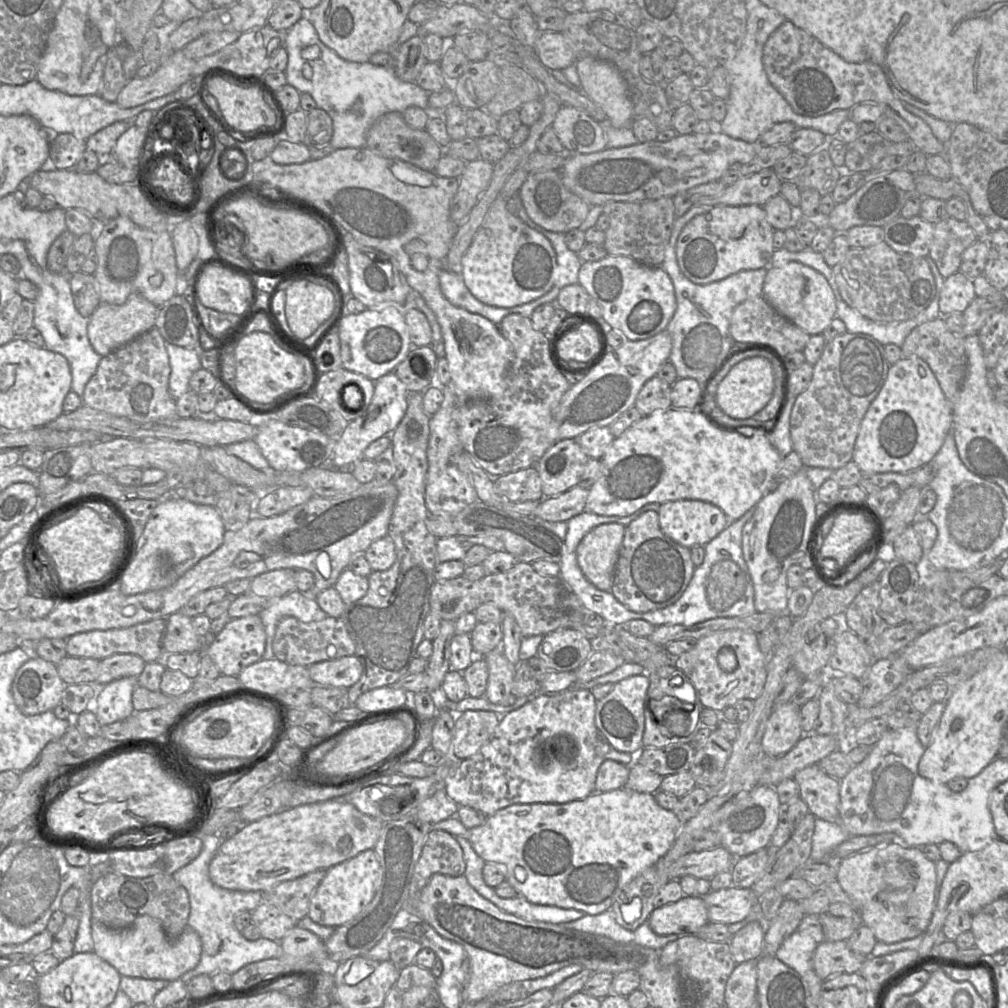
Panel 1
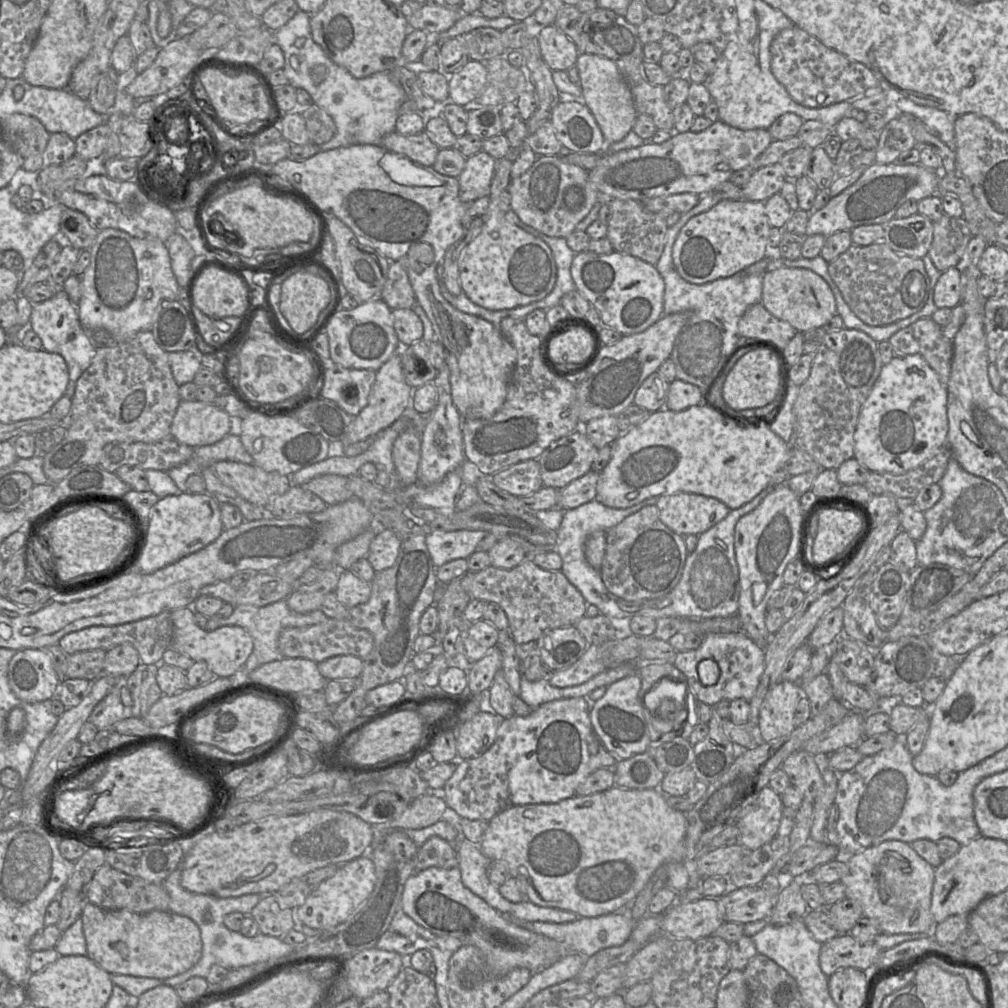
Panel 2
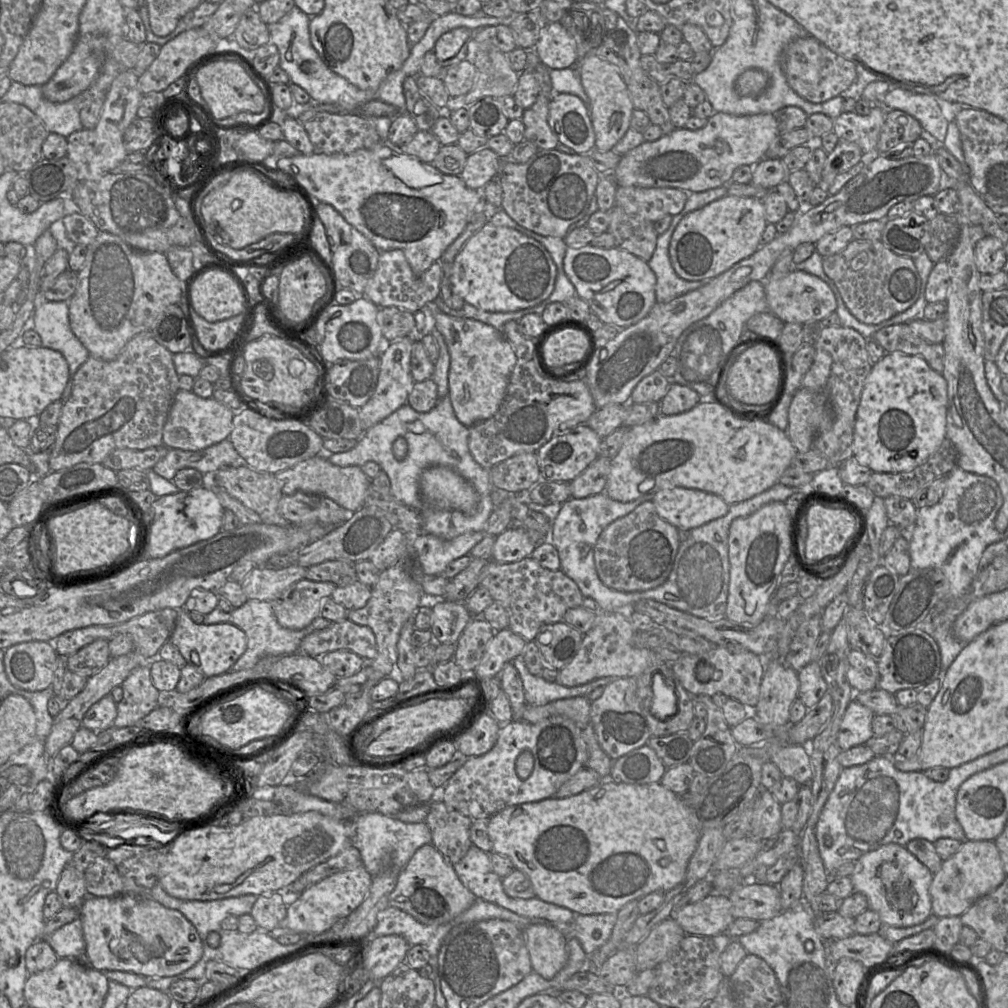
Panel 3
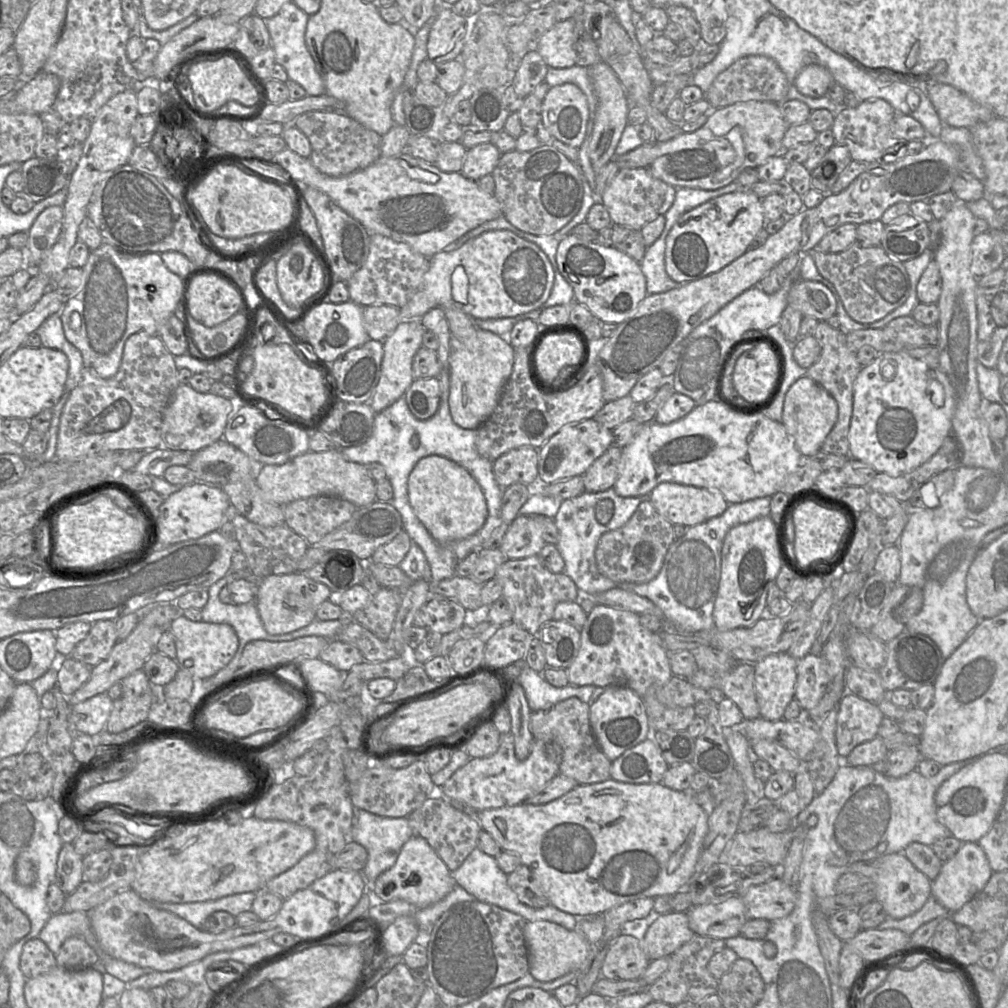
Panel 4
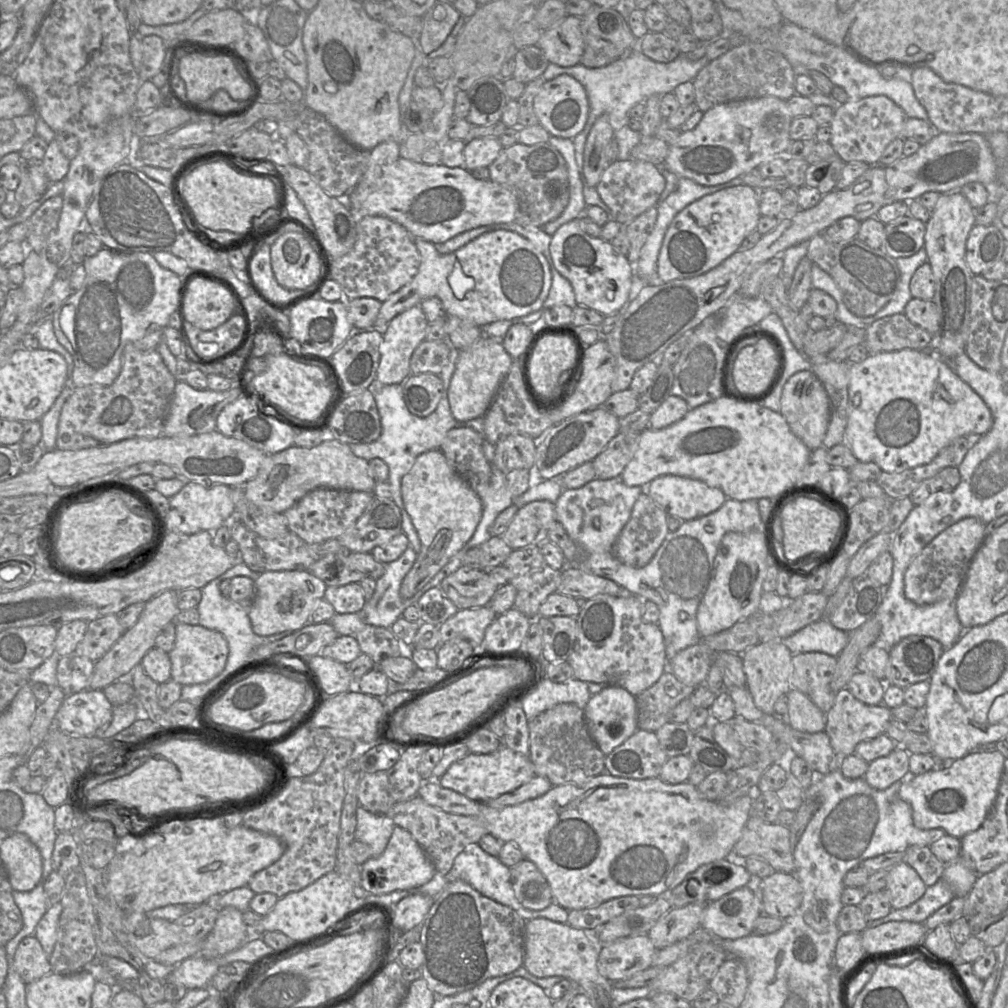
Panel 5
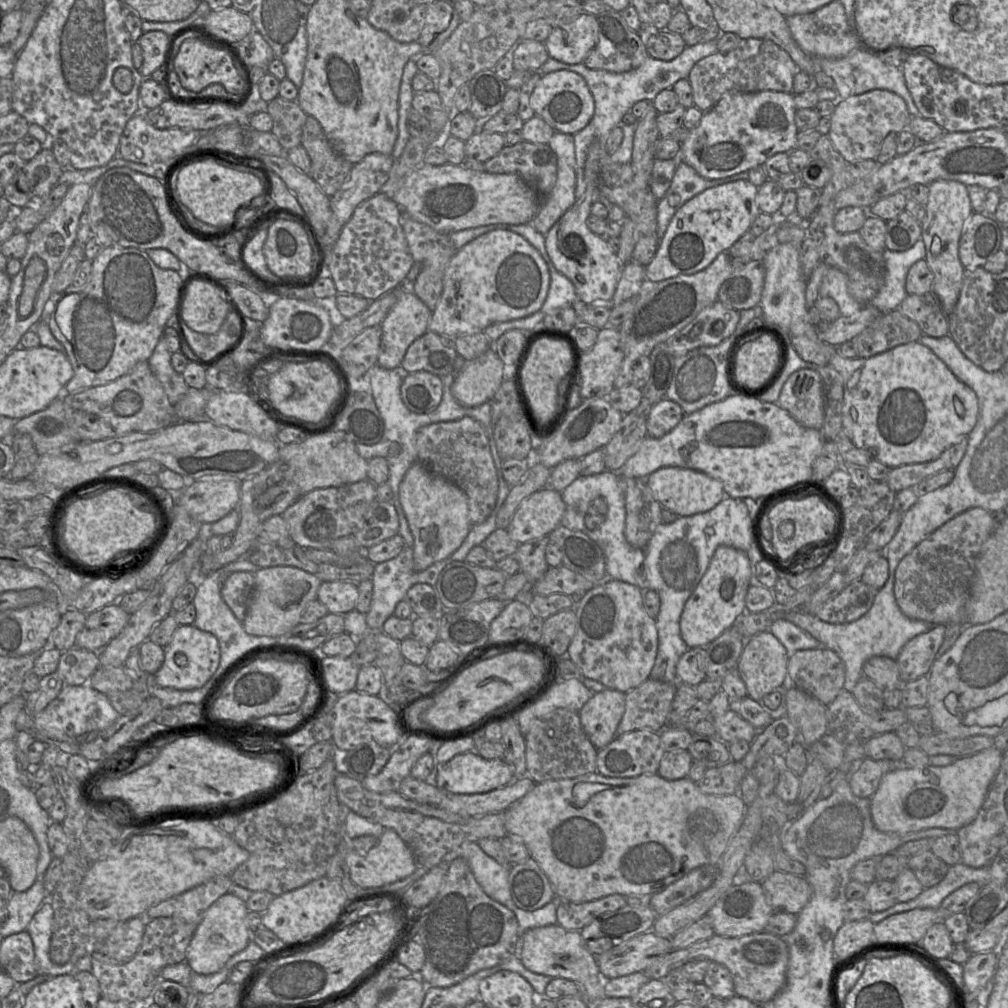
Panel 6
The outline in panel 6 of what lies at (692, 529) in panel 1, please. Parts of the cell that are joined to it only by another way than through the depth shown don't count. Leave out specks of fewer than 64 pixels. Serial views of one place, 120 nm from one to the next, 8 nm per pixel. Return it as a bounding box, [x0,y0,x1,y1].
[646,468,726,517]

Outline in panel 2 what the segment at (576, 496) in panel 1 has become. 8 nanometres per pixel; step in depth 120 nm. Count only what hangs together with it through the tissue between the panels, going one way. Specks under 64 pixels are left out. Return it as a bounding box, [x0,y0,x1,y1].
[557,470,599,511]

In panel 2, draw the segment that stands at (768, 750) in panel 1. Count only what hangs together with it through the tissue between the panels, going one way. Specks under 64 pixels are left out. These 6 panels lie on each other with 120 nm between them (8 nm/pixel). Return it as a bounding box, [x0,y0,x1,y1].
[758,680,801,742]

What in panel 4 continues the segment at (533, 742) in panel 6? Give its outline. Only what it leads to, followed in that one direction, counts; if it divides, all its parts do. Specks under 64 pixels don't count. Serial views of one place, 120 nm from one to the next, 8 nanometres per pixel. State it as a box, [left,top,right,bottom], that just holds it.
[530,697,611,784]

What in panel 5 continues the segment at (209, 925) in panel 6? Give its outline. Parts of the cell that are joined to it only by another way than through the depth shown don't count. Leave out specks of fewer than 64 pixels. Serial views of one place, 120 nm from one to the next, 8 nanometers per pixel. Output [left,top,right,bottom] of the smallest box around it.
[198,907,246,959]

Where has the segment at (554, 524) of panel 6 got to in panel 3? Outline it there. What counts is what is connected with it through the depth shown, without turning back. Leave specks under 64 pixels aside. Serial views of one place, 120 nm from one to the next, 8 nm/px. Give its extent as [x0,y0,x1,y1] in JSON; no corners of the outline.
[493,528,536,563]

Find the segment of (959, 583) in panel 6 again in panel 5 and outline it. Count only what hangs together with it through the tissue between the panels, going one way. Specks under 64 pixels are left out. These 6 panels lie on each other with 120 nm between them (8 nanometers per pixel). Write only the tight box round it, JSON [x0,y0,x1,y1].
[904,517,986,605]

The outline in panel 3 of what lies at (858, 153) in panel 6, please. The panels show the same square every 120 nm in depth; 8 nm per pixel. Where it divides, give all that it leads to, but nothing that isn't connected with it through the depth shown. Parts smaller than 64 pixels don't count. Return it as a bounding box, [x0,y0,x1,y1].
[832,105,887,157]

